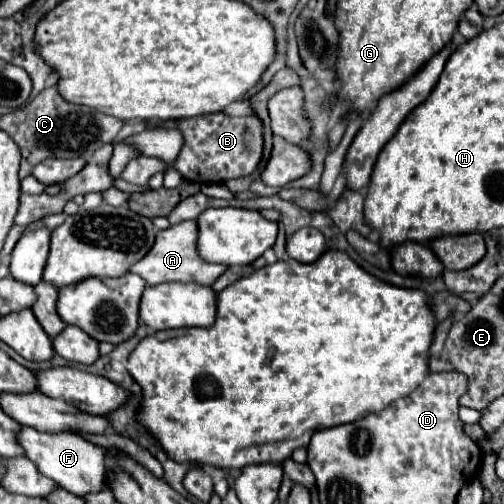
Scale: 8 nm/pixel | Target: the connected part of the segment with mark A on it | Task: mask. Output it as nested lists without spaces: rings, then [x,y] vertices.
[[[183,221],[183,223],[171,225],[169,229],[157,233],[157,239],[155,239],[149,255],[145,255],[143,261],[135,263],[129,271],[143,277],[147,281],[147,285],[159,285],[159,283],[165,283],[165,281],[181,281],[181,283],[195,281],[195,283],[201,283],[201,285],[213,285],[215,279],[227,267],[203,261],[197,253],[195,239],[197,239],[197,223],[195,221]]]

